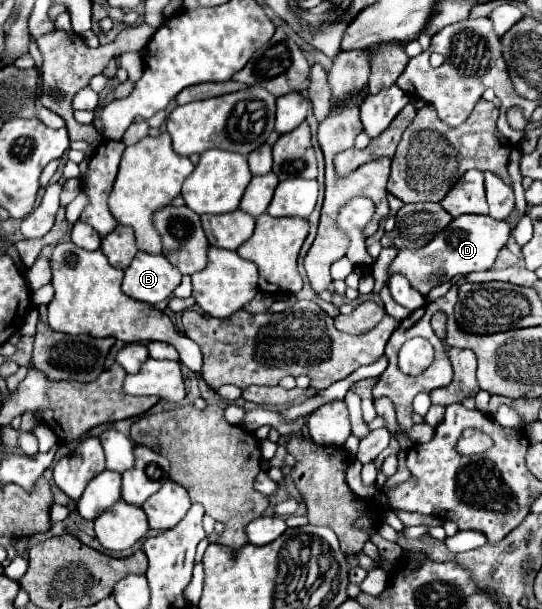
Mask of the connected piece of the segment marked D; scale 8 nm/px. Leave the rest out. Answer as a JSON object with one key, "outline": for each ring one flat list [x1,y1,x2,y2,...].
{"outline":[[474,214,458,216,428,244,416,250,404,248,394,260,394,270,388,270,388,278,392,274,402,274,408,278,414,290,426,296,432,290,432,286,448,282,458,274,470,274,492,268,492,262,496,260,498,252,502,250,510,234,512,234,512,226,504,220,494,220,490,216,474,216]]}

